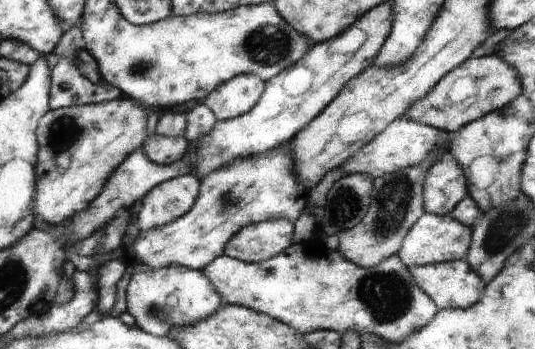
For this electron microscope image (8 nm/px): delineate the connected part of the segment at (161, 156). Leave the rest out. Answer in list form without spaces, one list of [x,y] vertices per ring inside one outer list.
[[[153,134],[147,137],[142,148],[150,161],[167,166],[188,155],[190,146],[184,136],[173,138],[162,134]]]

